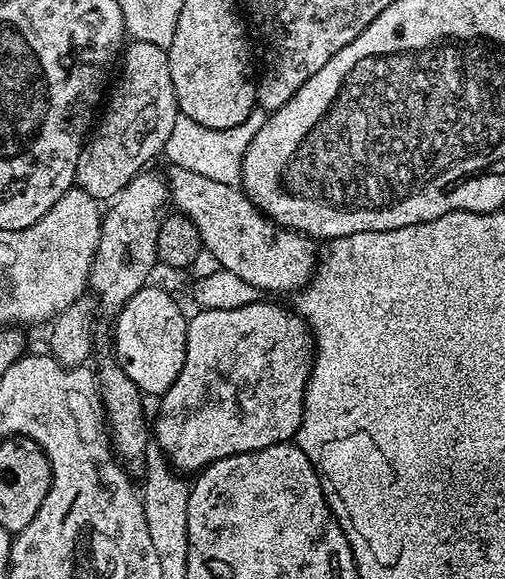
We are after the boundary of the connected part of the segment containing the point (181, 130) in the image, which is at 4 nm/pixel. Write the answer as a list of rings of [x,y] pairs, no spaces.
[[[256,105],[247,112],[241,122],[228,128],[220,128],[217,125],[208,127],[206,125],[209,124],[180,113],[163,149],[164,157],[167,157],[169,164],[199,172],[200,175],[219,180],[220,183],[235,185],[241,180],[243,153],[266,122],[267,116],[267,110]]]

